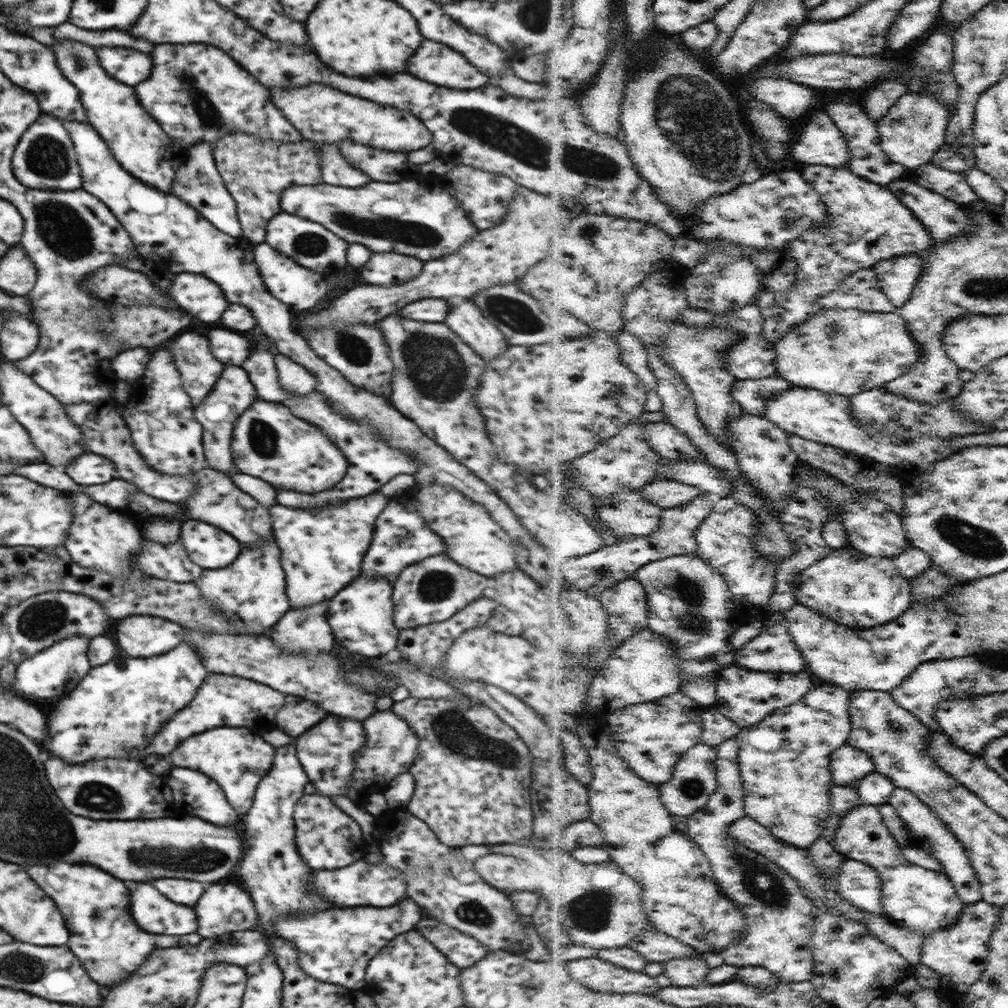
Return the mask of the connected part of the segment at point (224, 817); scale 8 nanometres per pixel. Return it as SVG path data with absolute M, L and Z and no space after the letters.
M174 767L165 778L168 778L167 785L172 788L176 806L184 808L186 812L184 815L201 818L216 826L240 825L241 816L232 808L221 786L209 775L198 770L190 770L190 768Z

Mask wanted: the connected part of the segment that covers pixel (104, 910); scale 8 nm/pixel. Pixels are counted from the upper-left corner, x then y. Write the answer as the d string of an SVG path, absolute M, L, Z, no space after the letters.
M54 862L54 866L48 868L38 868L36 864L26 866L26 872L56 902L70 933L68 948L82 964L86 964L84 970L90 974L92 980L98 980L100 986L110 988L112 984L128 978L128 974L132 974L156 948L194 946L204 938L197 932L176 937L146 934L134 924L128 912L131 885L116 880L96 866Z

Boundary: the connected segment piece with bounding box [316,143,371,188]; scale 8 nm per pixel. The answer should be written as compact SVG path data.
M316 143L320 152L320 166L325 184L332 186L346 186L358 188L370 183L370 176L362 174L362 170L354 168L350 162L344 160L337 143Z

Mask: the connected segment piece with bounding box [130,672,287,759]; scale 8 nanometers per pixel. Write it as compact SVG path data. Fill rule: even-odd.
M210 672L205 677L190 704L179 710L155 735L150 744L142 750L132 750L132 759L145 759L150 755L169 756L180 742L190 735L208 731L214 727L258 728L265 723L274 723L276 712L285 703L284 694L246 677Z

